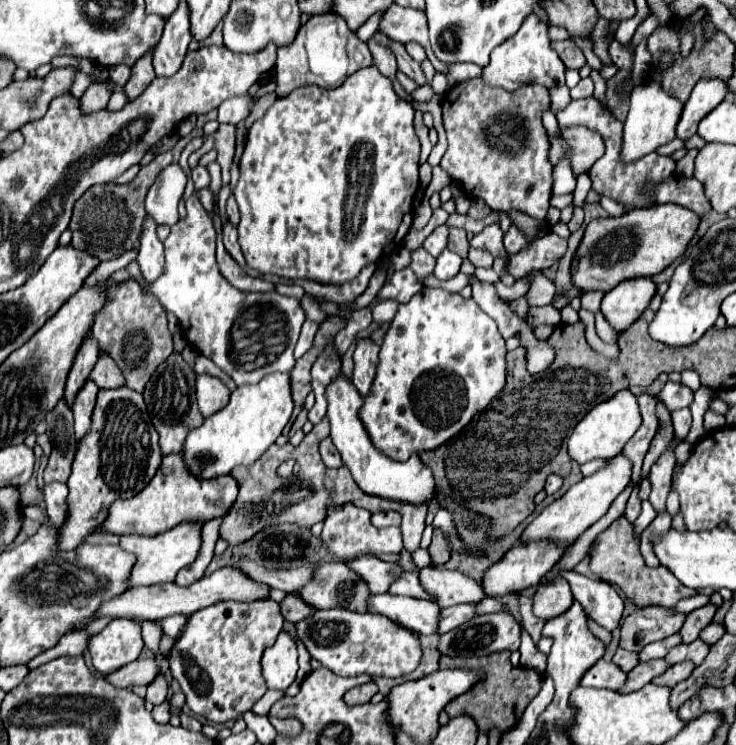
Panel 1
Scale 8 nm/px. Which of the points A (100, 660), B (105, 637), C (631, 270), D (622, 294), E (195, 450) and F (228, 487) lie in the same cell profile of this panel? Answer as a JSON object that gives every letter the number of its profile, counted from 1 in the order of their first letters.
{"A":1,"B":1,"C":2,"D":3,"E":4,"F":5}

